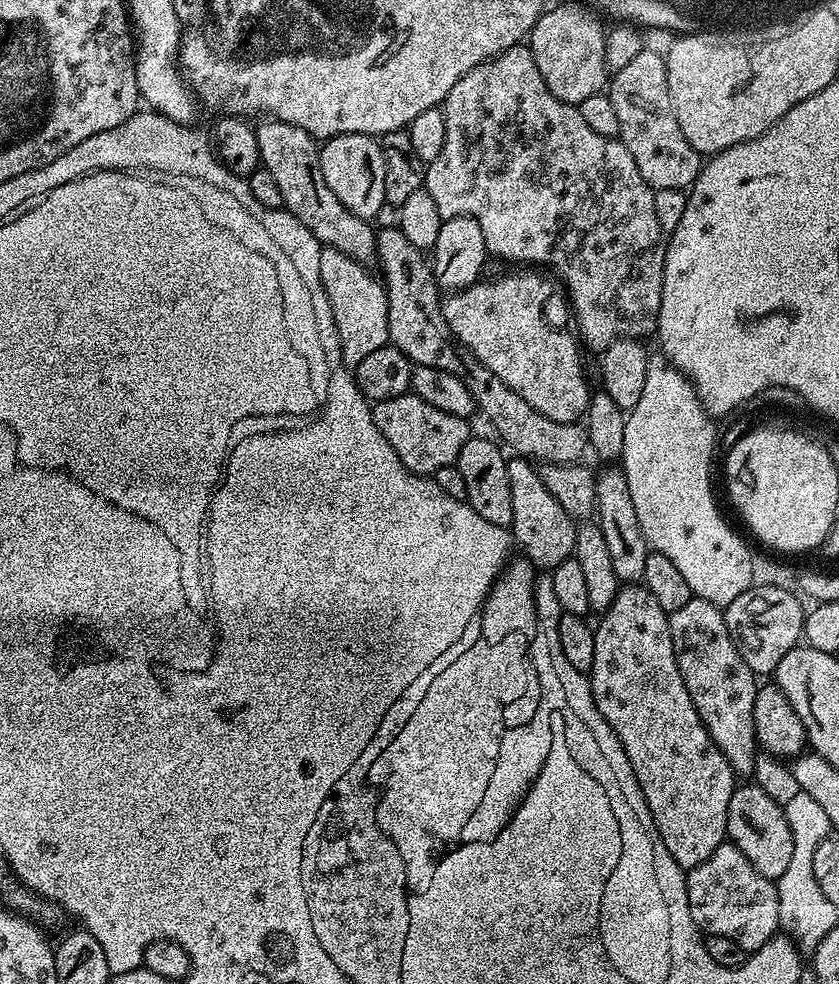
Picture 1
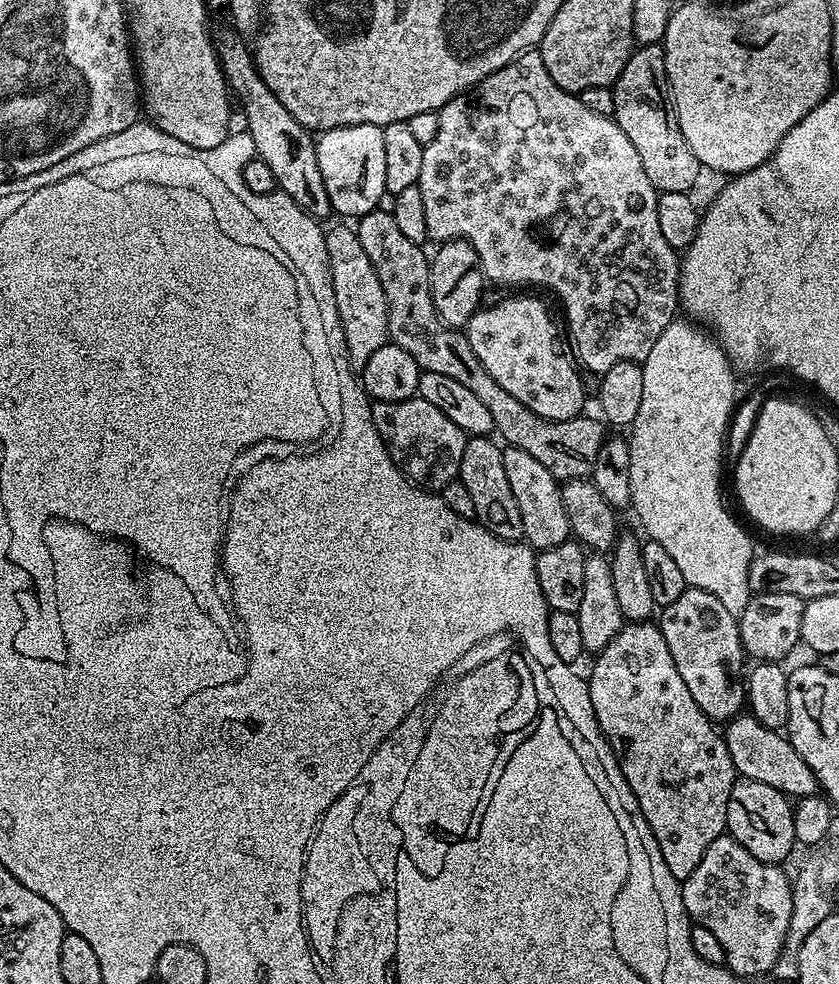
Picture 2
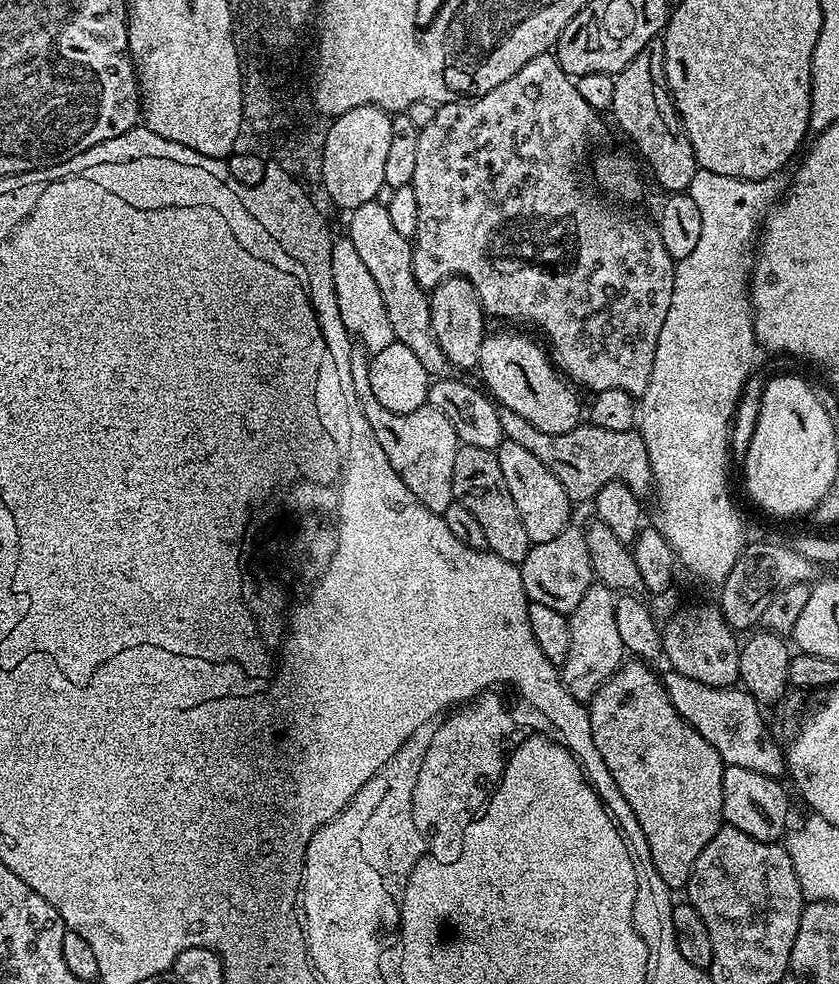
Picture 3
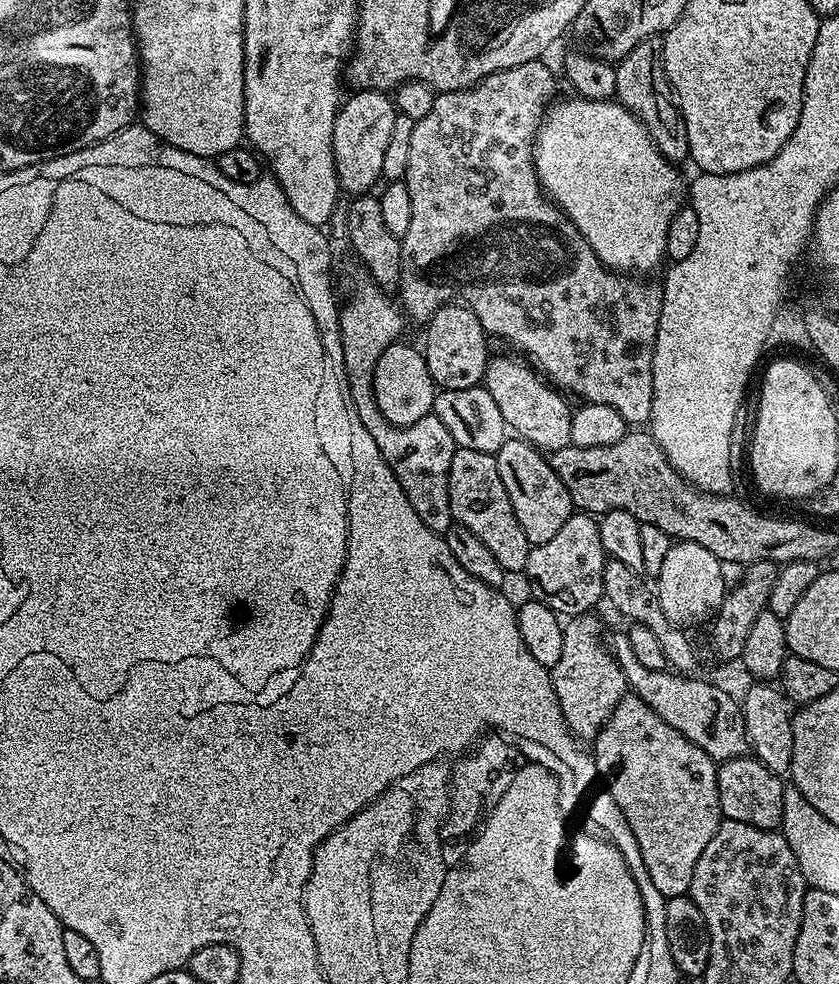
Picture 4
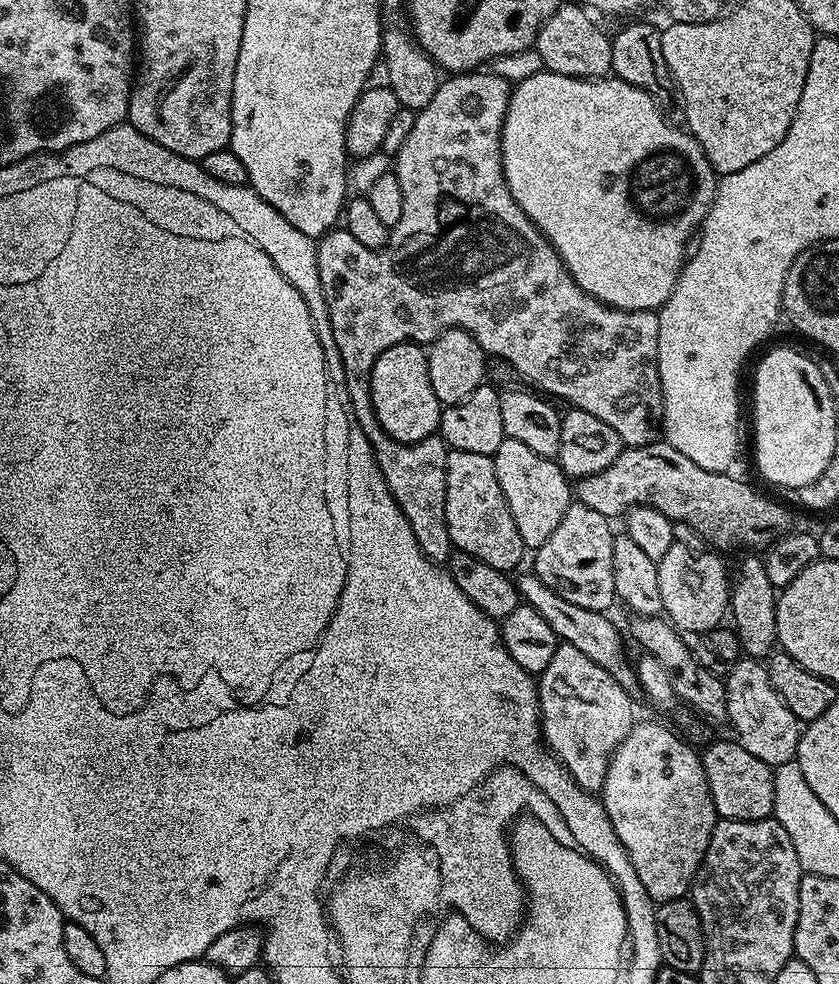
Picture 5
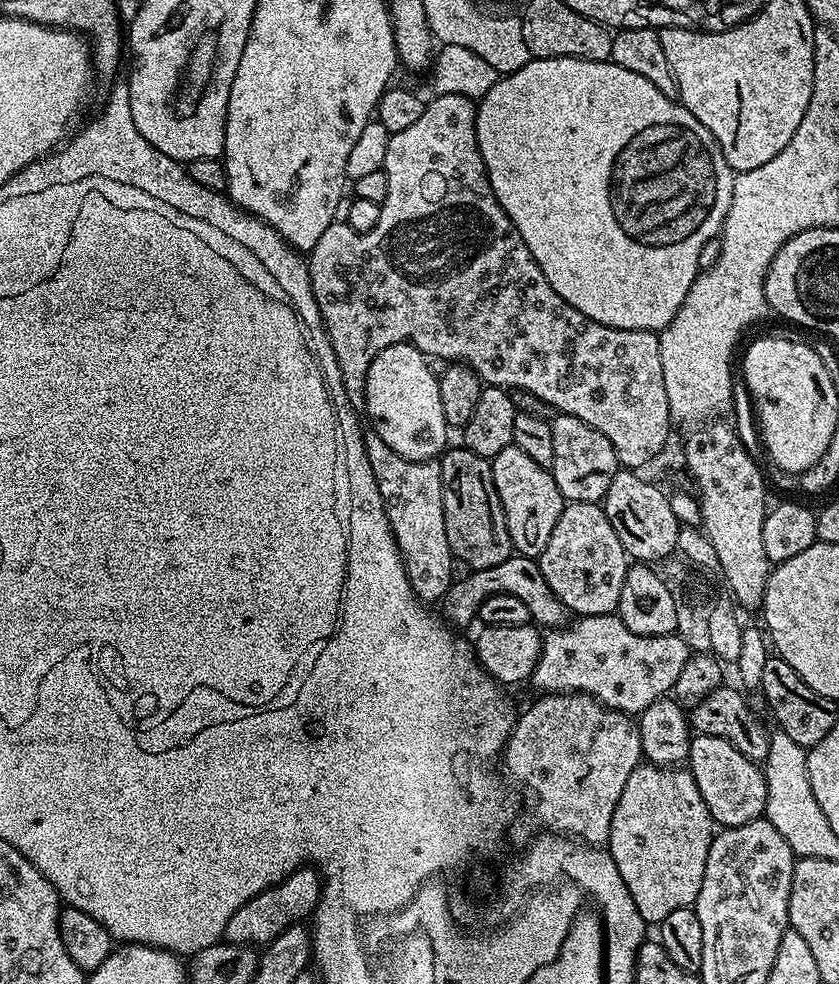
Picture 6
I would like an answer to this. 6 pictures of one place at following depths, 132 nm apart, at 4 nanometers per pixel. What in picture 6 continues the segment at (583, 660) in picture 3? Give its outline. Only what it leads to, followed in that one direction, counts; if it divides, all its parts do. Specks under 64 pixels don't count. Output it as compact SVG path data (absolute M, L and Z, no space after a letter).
M554 692L541 697L531 701L532 713L524 717L512 739L508 753L510 772L540 792L540 812L548 824L584 833L590 846L607 845L614 806L618 806L618 798L622 798L626 778L642 763L640 725L629 713L615 712L583 692Z

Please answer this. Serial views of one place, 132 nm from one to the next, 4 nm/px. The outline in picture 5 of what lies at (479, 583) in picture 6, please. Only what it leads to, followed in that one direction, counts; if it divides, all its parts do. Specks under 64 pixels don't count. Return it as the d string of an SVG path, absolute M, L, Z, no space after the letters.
M521 571L521 576L517 575L514 580L516 589L520 591L520 599L534 610L538 610L538 614L542 614L546 622L550 622L550 630L554 630L557 641L582 650L582 654L586 654L590 662L598 662L598 666L610 673L628 693L635 693L638 688L636 670L633 661L628 661L624 640L620 637L615 622L611 620L611 615L574 606L574 602L566 602L566 598L554 594L554 590L550 590L536 577L535 571L523 572Z

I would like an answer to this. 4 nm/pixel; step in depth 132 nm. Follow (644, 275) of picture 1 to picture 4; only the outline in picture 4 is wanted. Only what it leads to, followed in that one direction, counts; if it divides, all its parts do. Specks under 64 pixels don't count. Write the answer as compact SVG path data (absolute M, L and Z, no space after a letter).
M543 59L522 62L522 66L514 66L490 74L485 80L478 81L473 88L464 88L460 92L439 93L434 98L434 106L430 106L430 114L416 121L414 134L410 134L410 166L406 166L404 175L404 180L410 190L410 203L414 209L414 215L410 217L410 230L406 230L402 238L402 271L398 281L400 300L404 303L405 310L414 319L424 322L431 318L443 304L453 303L455 296L452 295L457 292L461 296L457 297L476 315L478 322L482 322L485 333L489 337L501 336L502 339L509 340L514 347L521 348L525 352L523 355L557 389L565 393L573 392L574 395L581 396L579 398L581 401L590 404L614 406L614 410L622 414L622 418L629 426L644 426L652 418L652 403L654 402L652 363L654 362L656 335L660 329L660 311L664 290L659 283L643 284L640 281L643 279L635 275L621 274L606 268L594 254L594 250L590 250L590 242L582 238L574 222L568 220L541 188L540 180L536 177L534 159L536 135L540 133L540 122L546 115L546 106L553 103L552 95L556 92L556 76L544 63Z

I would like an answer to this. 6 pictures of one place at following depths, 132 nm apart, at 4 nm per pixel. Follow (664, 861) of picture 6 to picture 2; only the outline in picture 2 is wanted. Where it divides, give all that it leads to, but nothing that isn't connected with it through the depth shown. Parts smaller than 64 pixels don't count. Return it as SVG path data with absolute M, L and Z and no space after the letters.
M628 622L620 629L620 632L603 650L595 657L596 665L592 668L592 676L587 677L588 689L590 690L590 702L594 702L594 714L596 715L595 727L600 727L603 739L611 744L613 752L618 754L620 769L634 794L634 798L649 823L650 830L658 842L658 850L662 850L662 858L670 869L670 874L678 881L686 881L690 874L702 862L702 854L710 850L710 842L714 842L726 832L726 806L730 798L730 790L738 779L738 773L734 762L730 758L730 750L726 746L723 735L718 731L717 725L708 719L706 714L694 702L690 690L686 690L686 682L682 682L682 674L678 674L678 666L674 666L674 658L670 658L670 646L666 646L666 638L662 638L659 627L652 622Z

